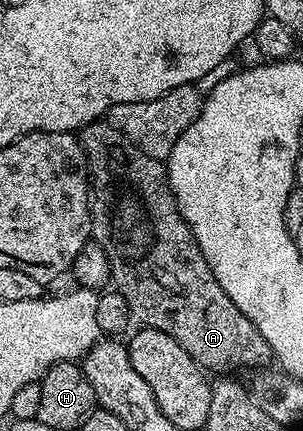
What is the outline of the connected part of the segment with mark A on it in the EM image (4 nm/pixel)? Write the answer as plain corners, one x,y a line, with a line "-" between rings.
95,120
80,131
82,151
86,153
86,169
90,172
90,229
93,241
110,261
113,289
128,300
128,308
139,323
160,332
168,332
192,356
192,360
207,371
222,372
225,366
247,366
253,372
271,365
268,340
260,336
256,324
232,304
228,292
220,288
220,280
208,268
204,252
194,239
190,225
179,212
166,179
166,167
159,159
148,156
140,147
127,142
119,130
106,120

